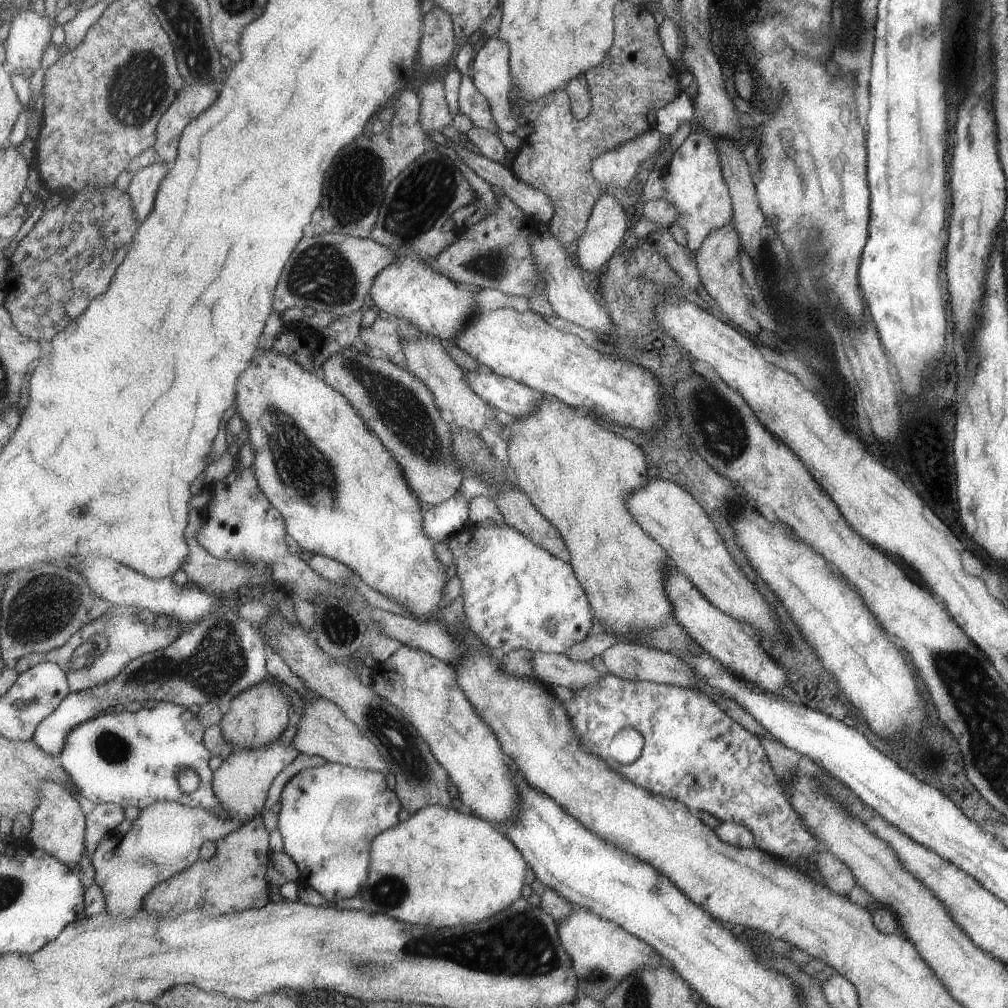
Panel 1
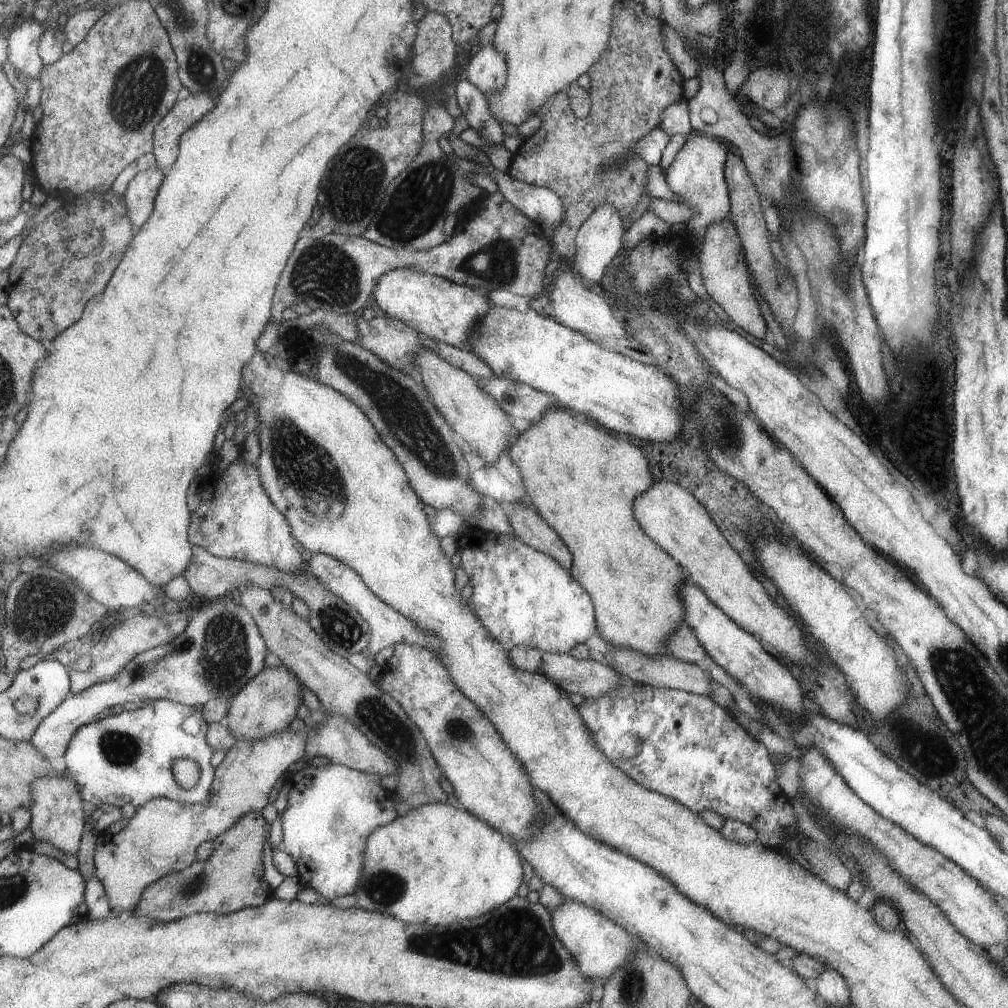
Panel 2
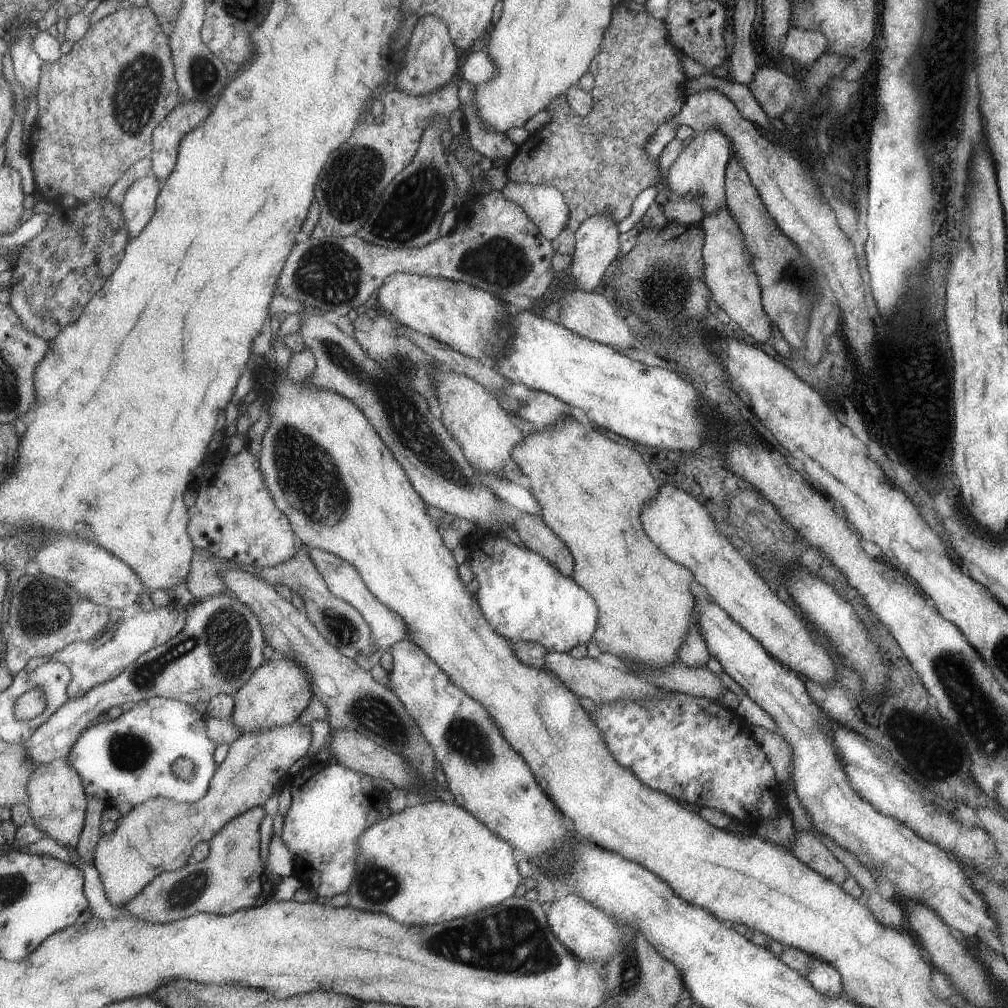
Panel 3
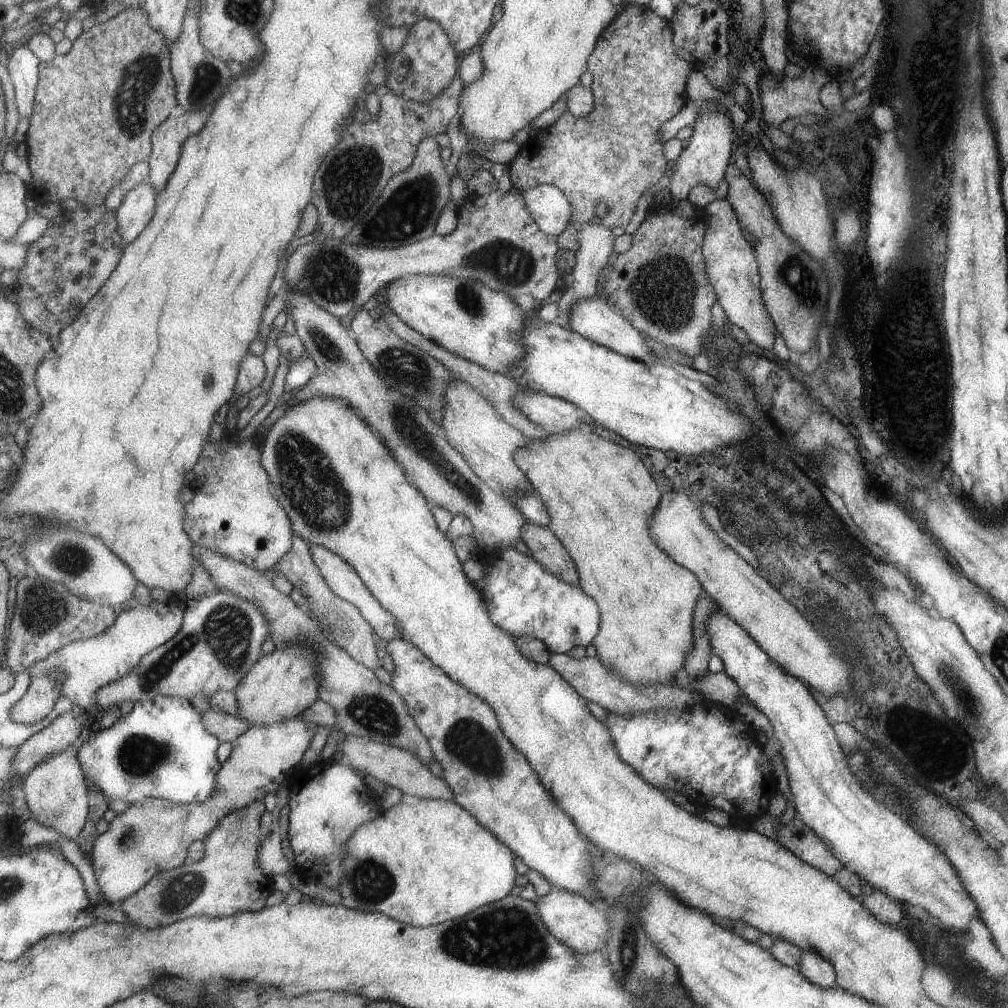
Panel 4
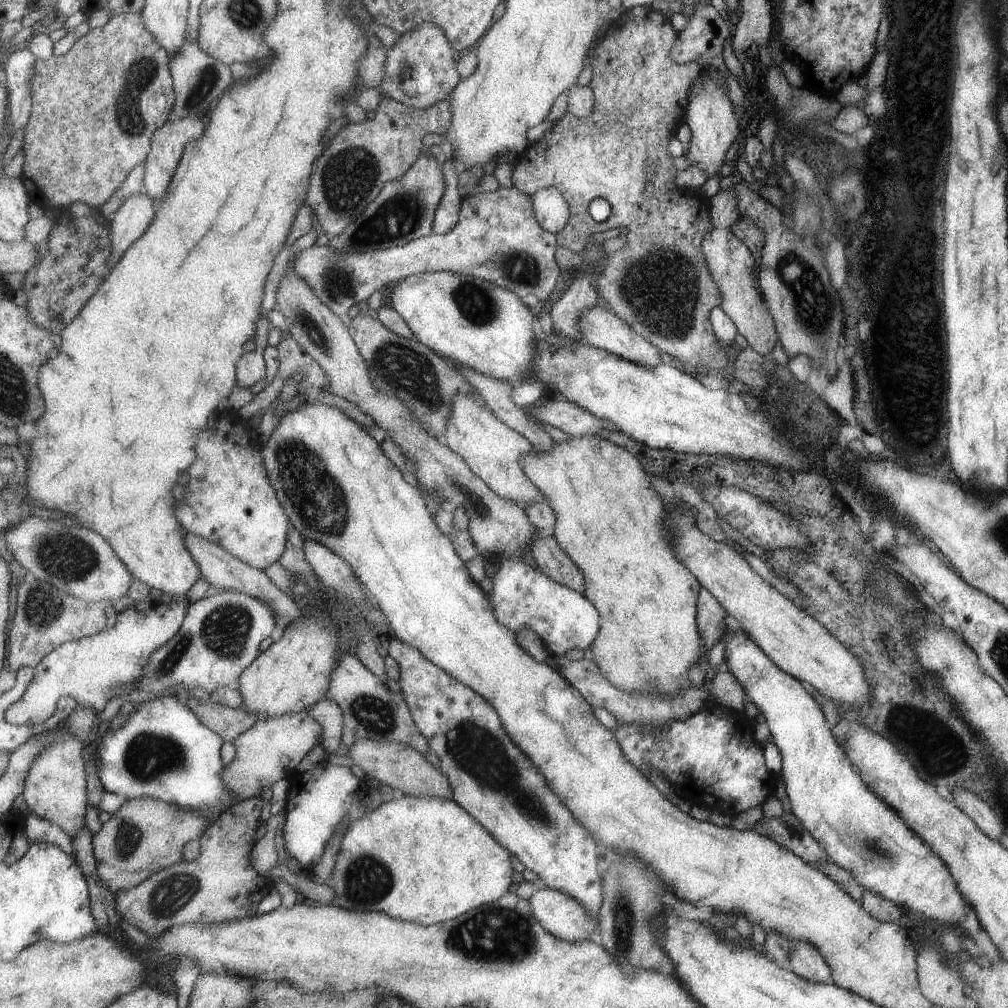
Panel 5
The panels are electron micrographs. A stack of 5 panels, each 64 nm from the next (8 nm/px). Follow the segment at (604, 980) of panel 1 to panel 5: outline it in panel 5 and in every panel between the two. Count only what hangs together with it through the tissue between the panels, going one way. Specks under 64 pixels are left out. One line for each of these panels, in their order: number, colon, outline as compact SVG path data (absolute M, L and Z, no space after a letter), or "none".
2: M565 900L561 908L553 912L553 924L555 932L563 940L563 944L569 948L571 954L575 954L579 968L585 976L593 978L597 982L597 988L593 990L593 998L601 1000L603 998L603 982L619 968L623 966L639 948L639 938L623 930L619 924L597 912L595 908L589 908L577 900Z
3: M579 894L561 896L545 910L547 910L551 930L559 936L559 940L563 944L567 944L567 948L571 948L579 956L579 960L583 960L583 962L601 960L603 966L607 966L607 960L611 960L611 956L621 954L619 944L621 944L623 932L621 932L619 924L615 924L613 916L609 916L601 908L595 908L593 904L585 902Z
4: M553 890L545 896L539 896L537 900L539 914L547 928L567 946L579 950L579 954L591 954L595 950L601 950L607 942L607 932L611 932L611 924L607 922L605 910L601 906L591 904L585 900L581 894L575 892L565 892L565 890Z
5: M543 886L531 900L531 912L547 928L551 934L563 940L579 942L589 940L587 936L593 932L595 922L589 918L587 910L569 896L567 892L559 892Z

